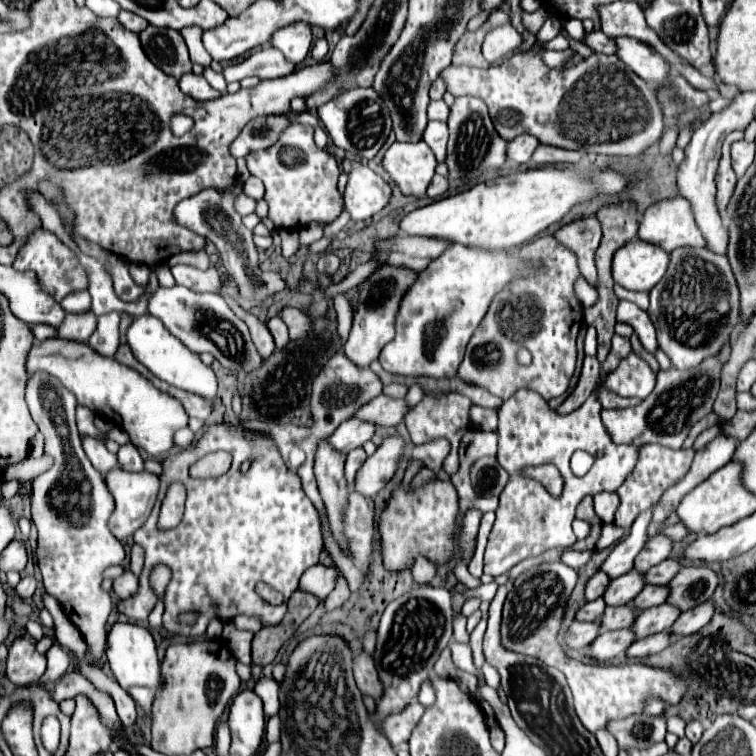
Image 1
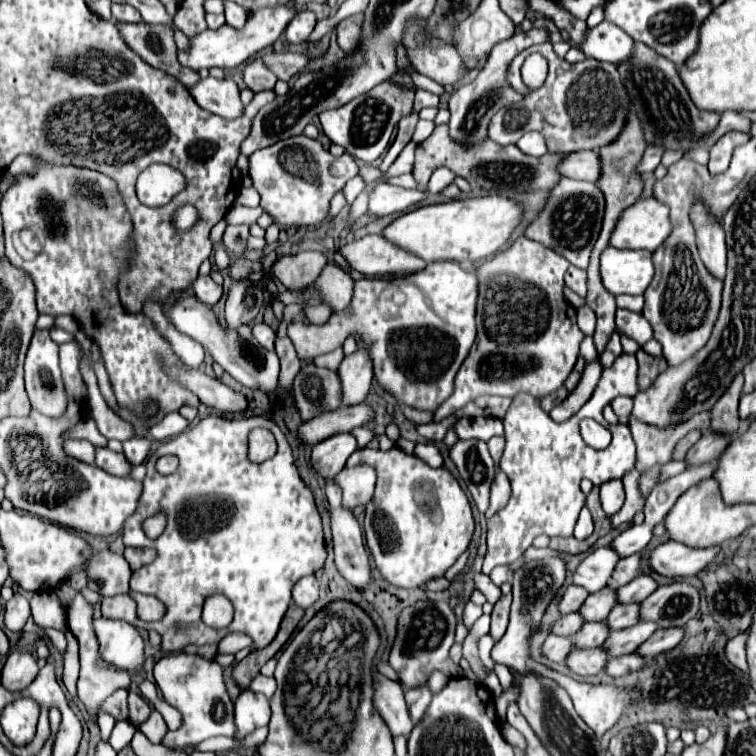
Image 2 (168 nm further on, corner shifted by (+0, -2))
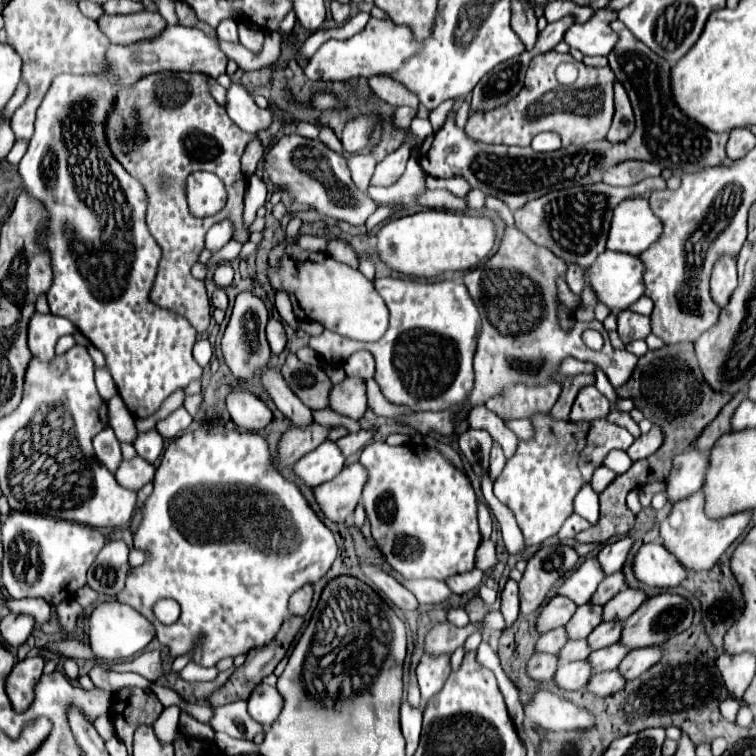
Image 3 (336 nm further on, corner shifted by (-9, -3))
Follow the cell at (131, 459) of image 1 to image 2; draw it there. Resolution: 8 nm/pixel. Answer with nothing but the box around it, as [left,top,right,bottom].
[124,437,152,465]

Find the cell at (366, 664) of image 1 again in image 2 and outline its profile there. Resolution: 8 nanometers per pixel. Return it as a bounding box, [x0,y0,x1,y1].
[374,673,414,737]

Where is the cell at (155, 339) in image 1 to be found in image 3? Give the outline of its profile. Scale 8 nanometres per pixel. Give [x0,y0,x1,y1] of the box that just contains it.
[227,390,273,432]

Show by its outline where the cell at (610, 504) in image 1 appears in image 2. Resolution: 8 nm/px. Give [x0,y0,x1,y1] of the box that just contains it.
[600,479,624,515]

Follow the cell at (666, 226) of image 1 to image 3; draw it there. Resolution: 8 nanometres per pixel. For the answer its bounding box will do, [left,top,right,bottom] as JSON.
[609,198,663,256]

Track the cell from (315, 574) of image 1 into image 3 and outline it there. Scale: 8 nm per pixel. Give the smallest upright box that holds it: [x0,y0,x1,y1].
[289,584,313,616]

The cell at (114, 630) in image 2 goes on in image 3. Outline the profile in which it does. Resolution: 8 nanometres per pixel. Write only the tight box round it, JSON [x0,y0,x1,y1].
[89,602,155,660]

